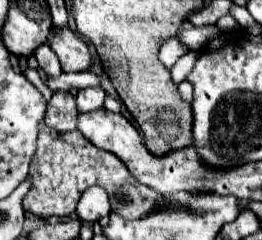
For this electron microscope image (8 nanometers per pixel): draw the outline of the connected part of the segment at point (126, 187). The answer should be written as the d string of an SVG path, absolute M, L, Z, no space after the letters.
M40 122L38 148L30 164L30 176L34 184L24 198L24 210L40 218L72 214L82 192L94 184L108 190L108 194L112 196L112 210L124 214L124 218L140 218L148 214L148 210L152 210L152 202L156 202L156 198L160 196L154 190L148 190L148 186L136 182L122 160L106 150L96 148L78 130L60 134L48 128L44 122Z

